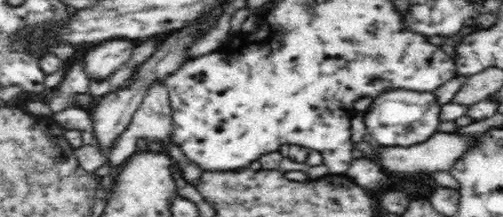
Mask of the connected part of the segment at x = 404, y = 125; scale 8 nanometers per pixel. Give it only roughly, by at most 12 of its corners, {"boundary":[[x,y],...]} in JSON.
{"boundary":[[388,90],[363,121],[372,142],[408,147],[432,138],[434,92]]}

